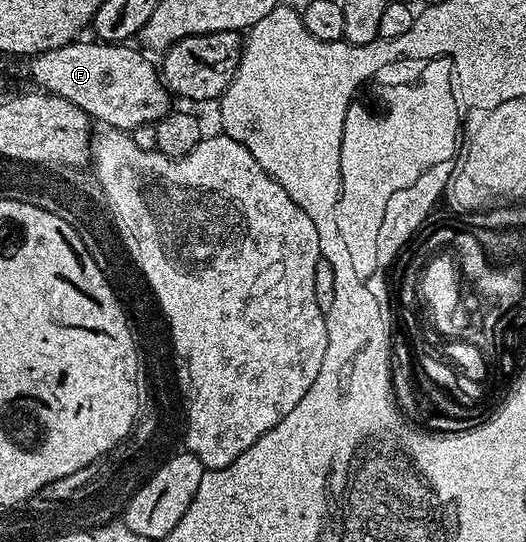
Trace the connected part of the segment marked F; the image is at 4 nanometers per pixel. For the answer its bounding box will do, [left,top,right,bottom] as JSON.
[27,41,170,133]

